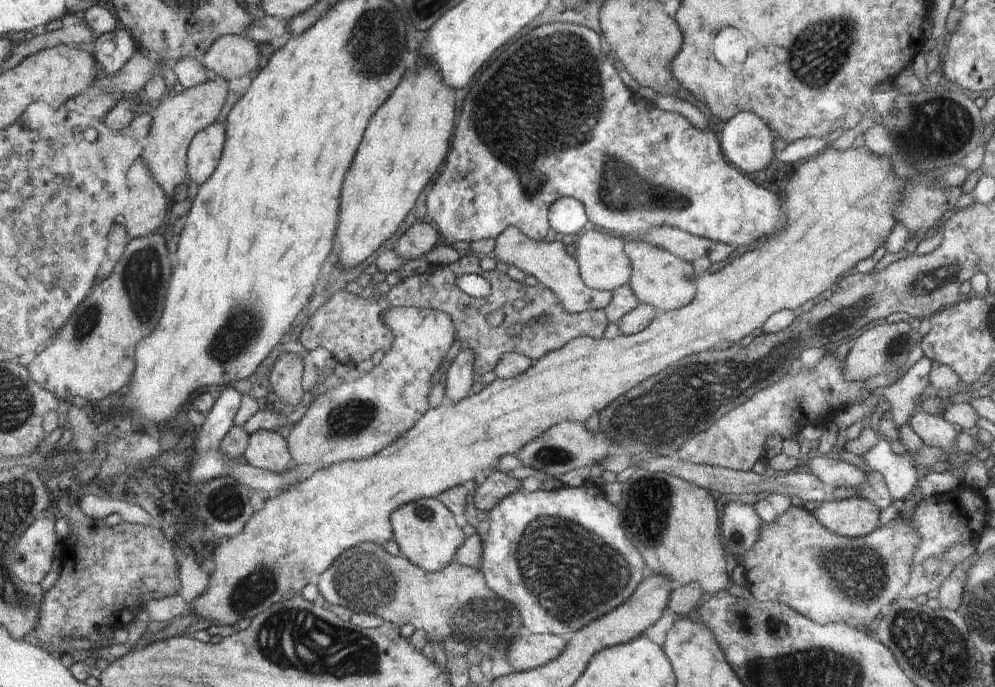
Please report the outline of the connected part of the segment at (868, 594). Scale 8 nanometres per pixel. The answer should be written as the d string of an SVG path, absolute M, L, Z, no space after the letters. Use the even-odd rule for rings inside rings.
M791 506L775 522L763 524L760 538L739 556L739 561L745 568L746 586L757 601L788 605L818 624L846 622L850 626L868 626L880 614L882 606L892 604L898 594L904 594L918 541L918 533L906 516L899 517L895 526L880 524L869 535L848 538L822 526L813 511Z

